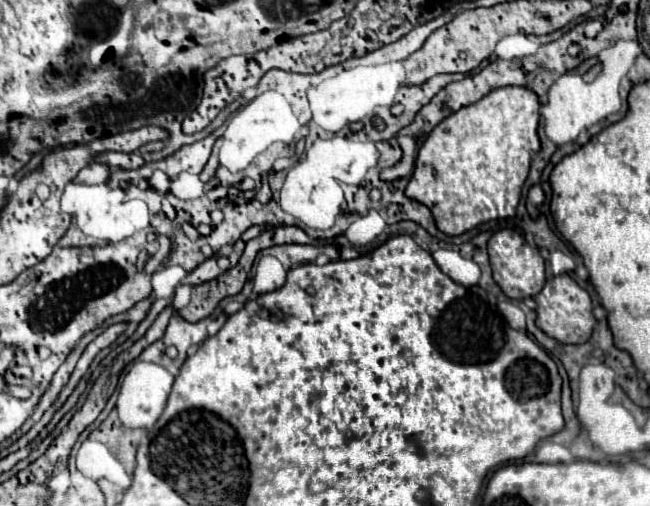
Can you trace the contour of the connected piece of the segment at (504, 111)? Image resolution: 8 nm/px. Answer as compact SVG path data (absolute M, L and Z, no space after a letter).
M519 86L491 90L479 102L465 106L463 110L457 110L431 130L431 134L425 138L417 152L415 170L405 188L405 196L425 204L431 210L437 228L447 236L459 236L475 228L477 224L495 218L515 216L515 208L521 198L521 188L529 174L531 156L539 152L537 124L539 100L531 90Z

